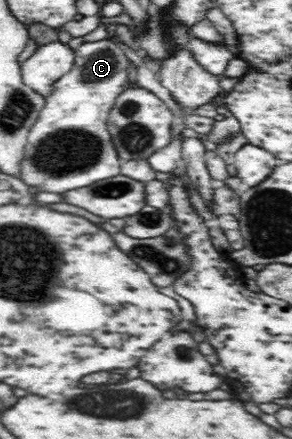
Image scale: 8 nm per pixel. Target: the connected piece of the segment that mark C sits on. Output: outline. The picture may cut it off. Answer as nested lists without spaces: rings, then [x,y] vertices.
[[[109,39],[83,42],[75,49],[75,64],[71,72],[52,84],[51,92],[45,97],[43,108],[30,128],[22,150],[22,160],[18,164],[19,180],[23,184],[33,186],[39,192],[65,196],[69,190],[91,186],[120,174],[123,160],[114,147],[107,124],[117,95],[129,86],[128,62],[123,48]]]

